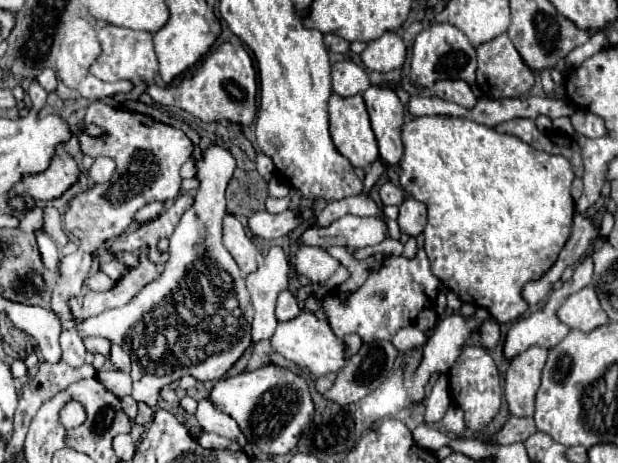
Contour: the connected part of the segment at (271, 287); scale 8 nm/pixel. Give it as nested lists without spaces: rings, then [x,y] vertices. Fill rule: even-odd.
[[[272,247],[266,255],[266,263],[256,273],[246,277],[246,287],[252,295],[254,321],[252,321],[252,343],[270,339],[278,325],[274,315],[274,301],[282,289],[288,287],[288,261],[280,247]]]

